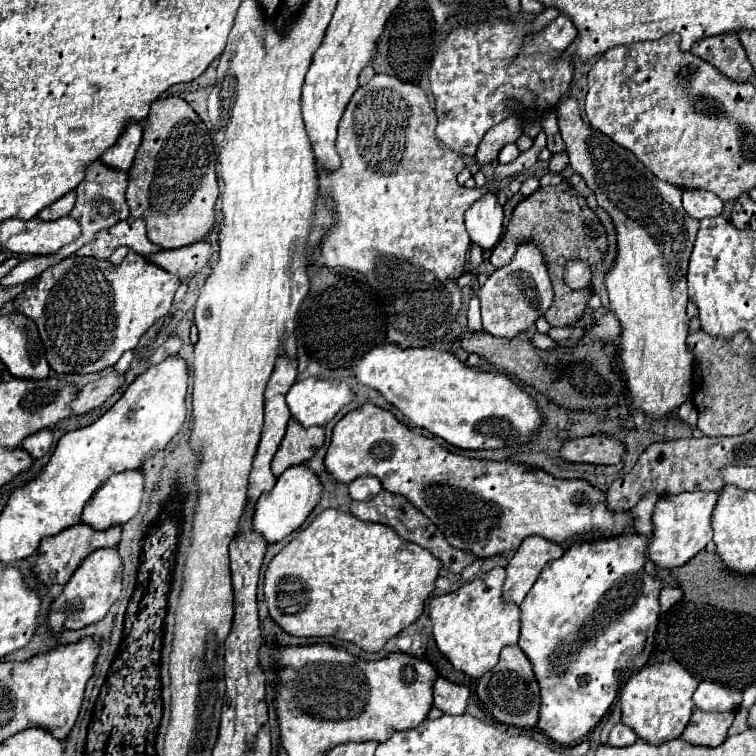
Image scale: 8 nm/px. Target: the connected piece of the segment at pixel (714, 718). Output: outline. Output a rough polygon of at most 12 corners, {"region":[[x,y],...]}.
{"region":[[696,708],[682,740],[720,746],[734,712],[716,714]]}

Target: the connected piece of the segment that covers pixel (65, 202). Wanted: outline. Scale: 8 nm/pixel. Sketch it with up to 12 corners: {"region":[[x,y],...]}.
{"region":[[76,192],[64,194],[38,216],[56,220],[68,216],[76,202]]}

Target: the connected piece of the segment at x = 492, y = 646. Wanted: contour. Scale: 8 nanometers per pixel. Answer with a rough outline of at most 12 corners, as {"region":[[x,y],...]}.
{"region":[[504,568],[432,596],[440,652],[480,678],[516,644]]}

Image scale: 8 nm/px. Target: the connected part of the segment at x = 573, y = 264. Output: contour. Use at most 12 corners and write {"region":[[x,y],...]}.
{"region":[[570,260],[564,280],[574,290],[590,286],[590,266]]}

